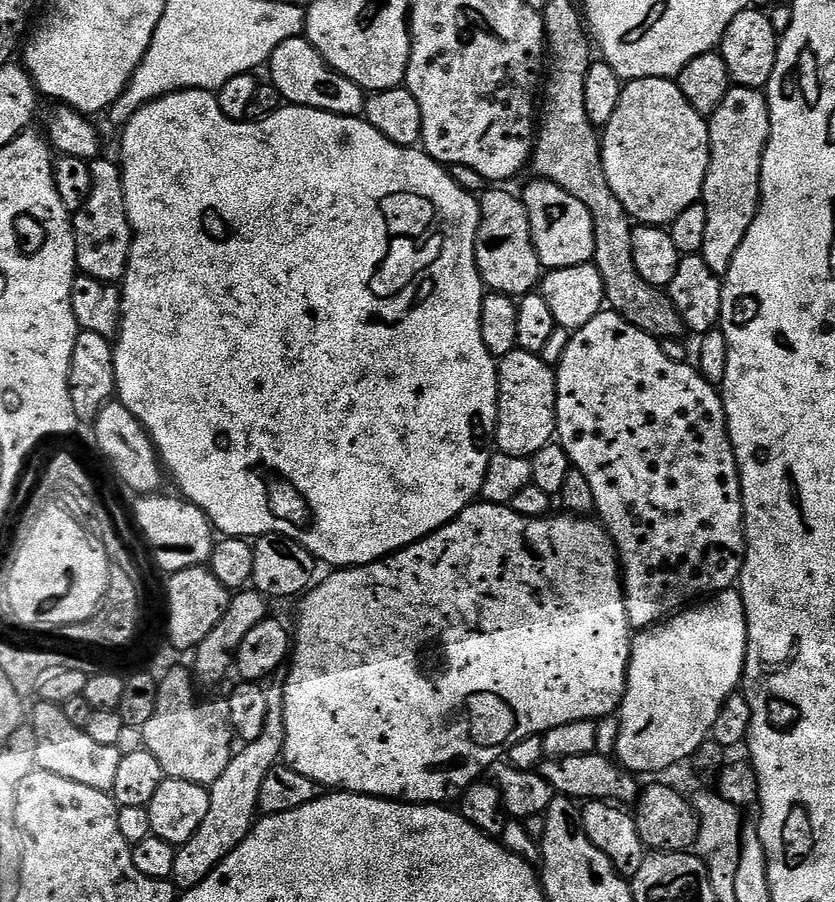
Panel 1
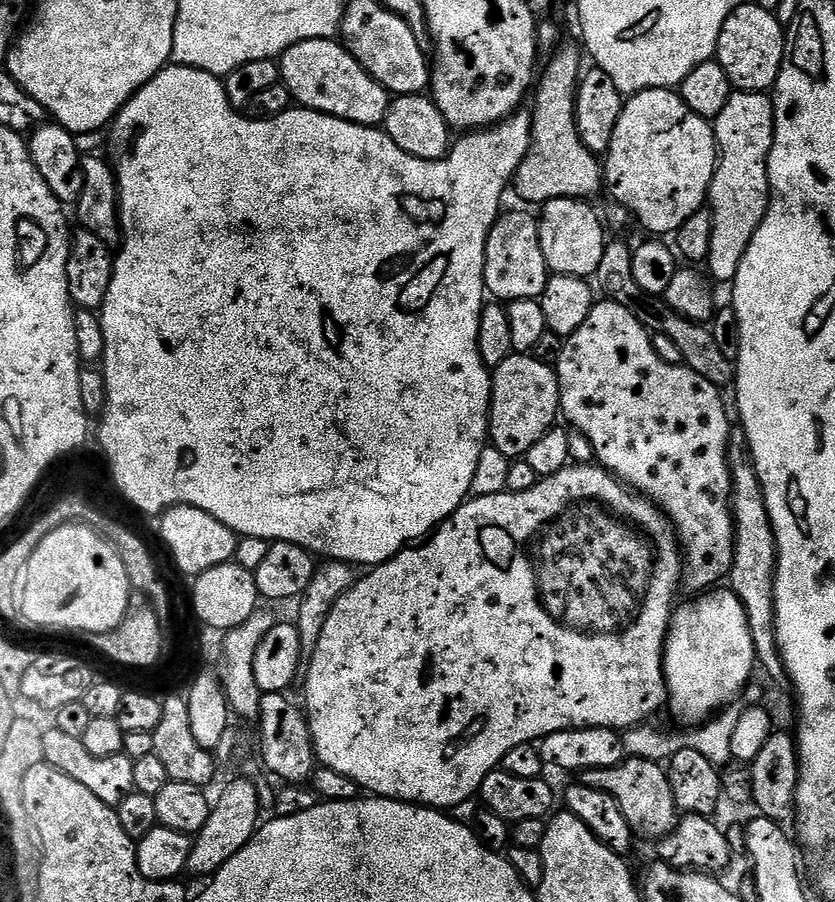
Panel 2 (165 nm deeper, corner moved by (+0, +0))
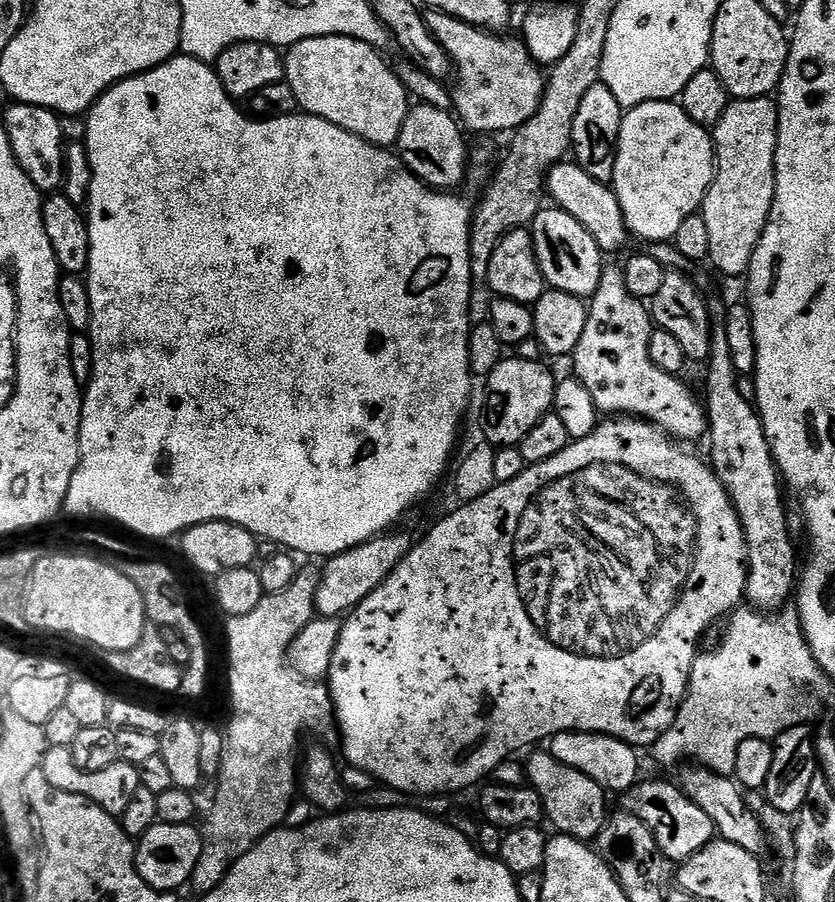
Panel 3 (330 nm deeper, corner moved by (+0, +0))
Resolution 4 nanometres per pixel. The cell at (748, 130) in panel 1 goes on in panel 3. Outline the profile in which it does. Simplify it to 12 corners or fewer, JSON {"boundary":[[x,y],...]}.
{"boundary":[[733,99],[714,129],[708,260],[743,277],[776,197],[780,109]]}

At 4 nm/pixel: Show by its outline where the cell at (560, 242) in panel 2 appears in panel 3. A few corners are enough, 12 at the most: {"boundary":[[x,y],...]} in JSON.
{"boundary":[[545,206],[530,231],[545,285],[591,298],[605,253],[574,217]]}

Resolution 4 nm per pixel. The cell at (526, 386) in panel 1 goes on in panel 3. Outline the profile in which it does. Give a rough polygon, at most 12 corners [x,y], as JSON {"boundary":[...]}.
{"boundary":[[519,358],[486,377],[484,437],[518,446],[553,411],[557,377]]}

